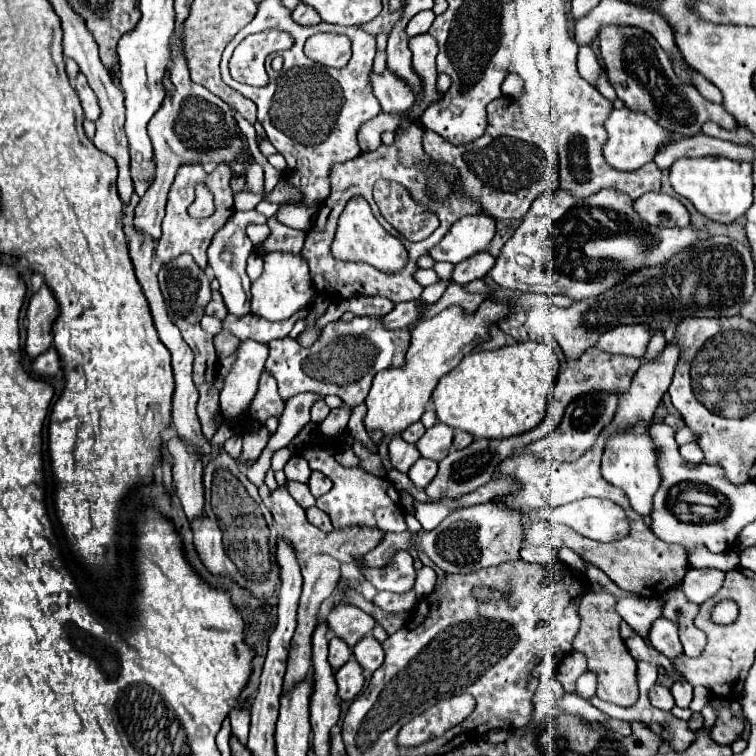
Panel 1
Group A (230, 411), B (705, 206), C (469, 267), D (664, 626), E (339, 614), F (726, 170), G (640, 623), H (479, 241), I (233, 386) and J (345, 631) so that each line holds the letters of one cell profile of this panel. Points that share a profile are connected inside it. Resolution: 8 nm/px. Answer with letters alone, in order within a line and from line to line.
A I
B F
C
D
E J
G
H

